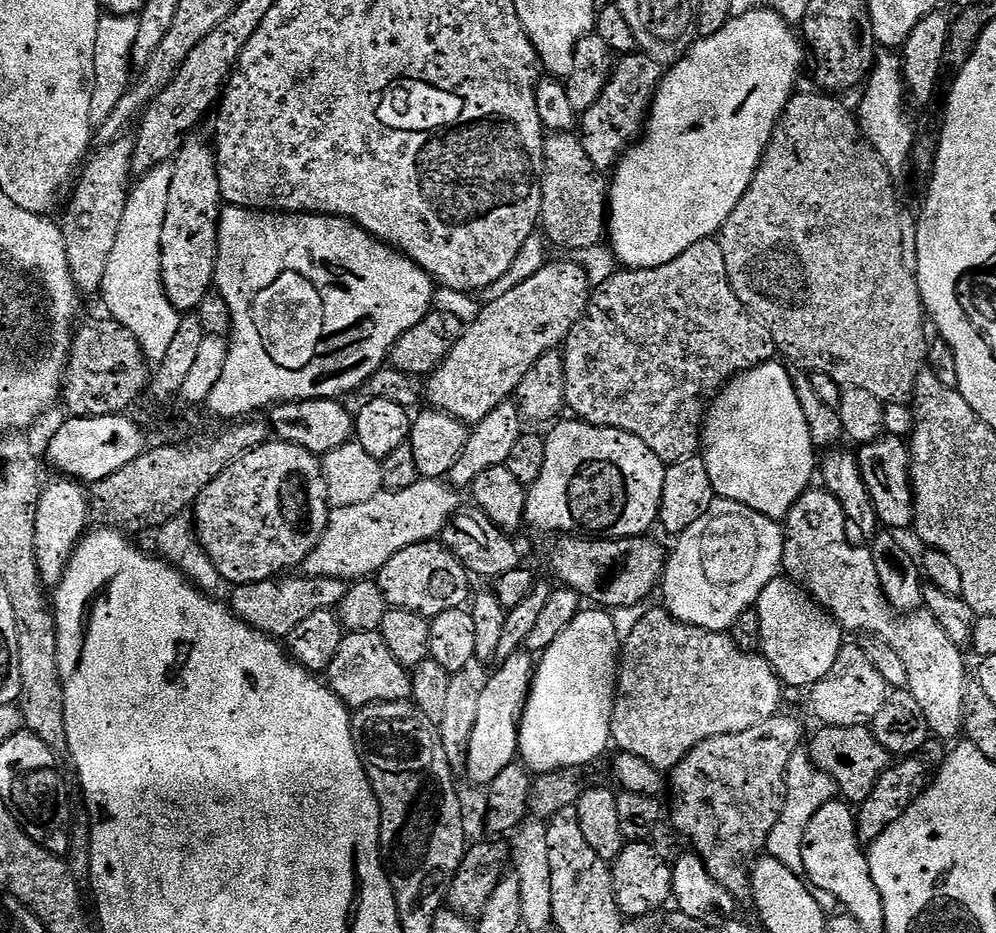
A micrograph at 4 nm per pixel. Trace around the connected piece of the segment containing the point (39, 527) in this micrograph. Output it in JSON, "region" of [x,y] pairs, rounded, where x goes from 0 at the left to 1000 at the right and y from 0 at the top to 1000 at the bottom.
{"region":[[[56,512],[60,514],[47,516],[38,538],[38,551],[34,551],[34,592],[38,598],[38,613],[45,631],[54,632],[62,624],[68,605],[76,593],[90,558],[90,527],[81,516],[71,512]]]}

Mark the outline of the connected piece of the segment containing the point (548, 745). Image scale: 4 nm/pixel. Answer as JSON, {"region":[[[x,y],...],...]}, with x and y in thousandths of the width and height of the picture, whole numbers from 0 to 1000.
{"region":[[[584,654],[556,684],[556,688],[541,704],[536,716],[534,736],[530,740],[530,752],[522,772],[521,814],[535,829],[555,827],[561,823],[594,819],[606,805],[614,791],[614,759],[618,756],[618,731],[624,687],[617,678],[615,657],[610,654]]]}

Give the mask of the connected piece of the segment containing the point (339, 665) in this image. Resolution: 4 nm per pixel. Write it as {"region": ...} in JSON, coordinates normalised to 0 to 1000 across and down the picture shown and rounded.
{"region":[[[349,677],[327,717],[327,732],[350,760],[360,761],[372,755],[387,755],[392,749],[390,716],[398,715],[396,701],[392,701],[381,677]]]}

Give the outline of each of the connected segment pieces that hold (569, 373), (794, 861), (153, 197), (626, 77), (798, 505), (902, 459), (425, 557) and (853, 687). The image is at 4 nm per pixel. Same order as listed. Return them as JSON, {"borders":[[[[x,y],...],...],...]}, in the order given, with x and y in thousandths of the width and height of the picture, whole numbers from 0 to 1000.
{"borders":[[[[719,255],[702,257],[693,264],[681,277],[669,281],[660,287],[637,287],[634,289],[621,289],[615,296],[610,296],[602,305],[593,310],[590,318],[590,330],[586,339],[570,356],[569,362],[564,370],[566,378],[566,391],[568,392],[568,427],[566,432],[569,441],[577,449],[585,450],[587,454],[595,454],[601,459],[619,459],[626,463],[637,465],[645,469],[653,482],[661,492],[667,494],[668,498],[681,495],[690,489],[698,489],[705,480],[705,456],[711,439],[713,430],[719,421],[735,406],[736,403],[743,402],[744,399],[752,399],[754,394],[759,394],[763,390],[770,390],[780,380],[781,374],[773,354],[764,343],[760,343],[751,331],[745,328],[741,315],[731,301],[729,294],[729,277],[723,267],[723,258]]],[[[800,808],[795,811],[795,819],[791,822],[791,849],[787,853],[787,867],[777,881],[777,890],[773,890],[769,906],[770,916],[784,922],[792,932],[800,937],[807,936],[807,895],[813,877],[833,857],[840,856],[841,846],[839,839],[824,823],[819,822],[810,809]]],[[[172,175],[161,176],[154,184],[144,185],[130,205],[122,247],[118,247],[118,259],[114,259],[110,281],[106,281],[102,310],[104,326],[108,329],[107,338],[128,349],[145,376],[146,386],[157,392],[167,383],[167,375],[179,355],[183,340],[183,335],[167,319],[161,301],[163,238],[167,234],[167,212],[171,208],[173,182]]],[[[642,54],[623,59],[614,75],[614,83],[604,96],[604,105],[592,114],[580,129],[580,145],[592,174],[603,182],[617,181],[623,167],[642,151],[647,134],[651,131],[651,119],[659,94],[668,79],[668,74],[657,62]]],[[[819,521],[806,527],[797,538],[786,558],[787,567],[787,602],[786,612],[790,621],[802,624],[813,636],[815,642],[821,644],[835,661],[840,665],[848,678],[855,680],[864,673],[872,677],[872,683],[884,683],[893,689],[906,705],[913,727],[911,738],[916,742],[926,762],[930,765],[935,783],[948,793],[959,794],[960,788],[967,786],[968,764],[972,757],[974,738],[972,738],[972,716],[968,713],[968,703],[965,691],[959,690],[942,671],[942,662],[938,662],[930,654],[905,658],[896,651],[890,641],[886,628],[882,624],[882,611],[878,607],[878,598],[870,586],[858,587],[851,580],[850,570],[853,570],[852,559],[845,551],[845,542],[826,522]]],[[[887,465],[878,473],[862,477],[859,494],[865,504],[869,525],[873,525],[881,558],[892,568],[915,567],[920,561],[920,543],[916,528],[916,493],[912,490],[912,476],[903,467]]],[[[427,581],[400,589],[400,594],[396,594],[396,598],[392,598],[380,614],[382,631],[393,651],[407,652],[431,662],[448,654],[467,651],[472,643],[470,622],[472,615],[464,602],[460,602],[460,598],[456,598],[456,594],[441,581]]],[[[848,692],[843,696],[837,714],[833,714],[833,722],[821,732],[814,734],[815,759],[824,773],[824,777],[836,780],[865,780],[877,775],[879,767],[888,757],[894,745],[894,736],[890,729],[882,722],[878,710],[873,707],[868,696]]]]}

